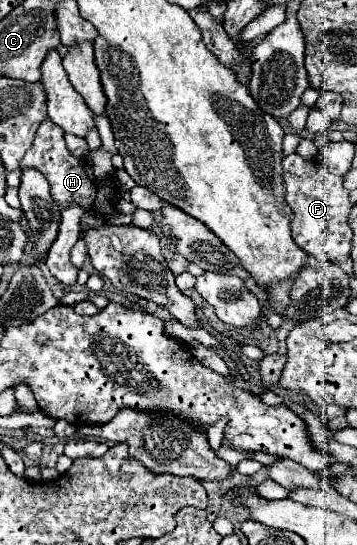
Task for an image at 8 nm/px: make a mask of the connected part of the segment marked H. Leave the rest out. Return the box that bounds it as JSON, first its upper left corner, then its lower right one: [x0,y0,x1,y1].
[21,119,119,215]

